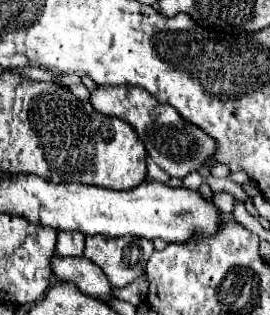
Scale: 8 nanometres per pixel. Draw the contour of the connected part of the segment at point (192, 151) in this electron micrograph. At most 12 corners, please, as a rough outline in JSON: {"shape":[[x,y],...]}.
{"shape":[[144,88],[90,92],[136,128],[148,156],[184,178],[216,164],[216,142]]}

